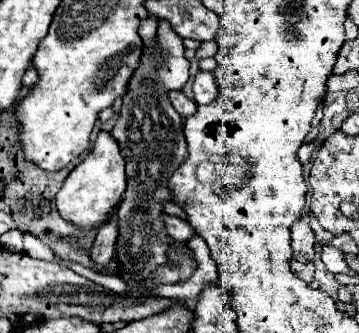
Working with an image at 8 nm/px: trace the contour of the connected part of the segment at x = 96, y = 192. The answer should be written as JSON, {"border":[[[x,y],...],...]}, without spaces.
{"border":[[[100,132],[92,152],[80,162],[64,180],[62,188],[56,194],[56,210],[58,214],[80,230],[98,228],[108,222],[114,214],[114,208],[122,200],[126,190],[126,174],[124,174],[124,158],[116,140],[112,140],[110,132]]]}

